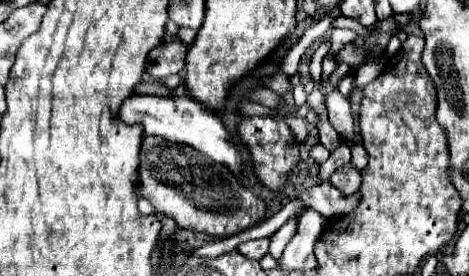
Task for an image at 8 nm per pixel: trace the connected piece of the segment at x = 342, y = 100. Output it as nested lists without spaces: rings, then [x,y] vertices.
[[[333,90],[331,94],[327,94],[325,98],[325,104],[327,104],[327,110],[329,110],[329,122],[331,126],[341,132],[345,138],[353,138],[353,124],[355,124],[355,118],[351,114],[351,106],[349,106],[349,100],[345,96],[339,94],[339,90]]]

